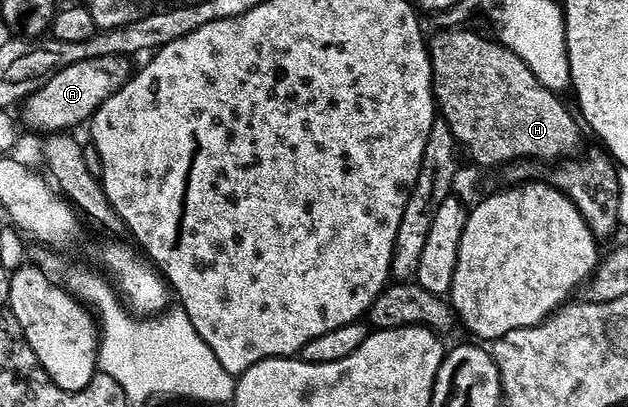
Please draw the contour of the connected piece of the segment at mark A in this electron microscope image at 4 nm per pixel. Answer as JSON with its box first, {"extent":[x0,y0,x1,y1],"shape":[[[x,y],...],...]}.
{"extent":[22,54,129,132],"shape":[[[110,54],[109,56],[97,56],[93,60],[77,60],[77,64],[69,64],[65,68],[61,68],[42,84],[36,86],[26,98],[22,99],[24,124],[31,130],[67,132],[75,128],[71,126],[77,125],[78,122],[86,123],[106,98],[113,96],[113,92],[117,92],[127,83],[129,77],[127,62],[126,57]]]}

